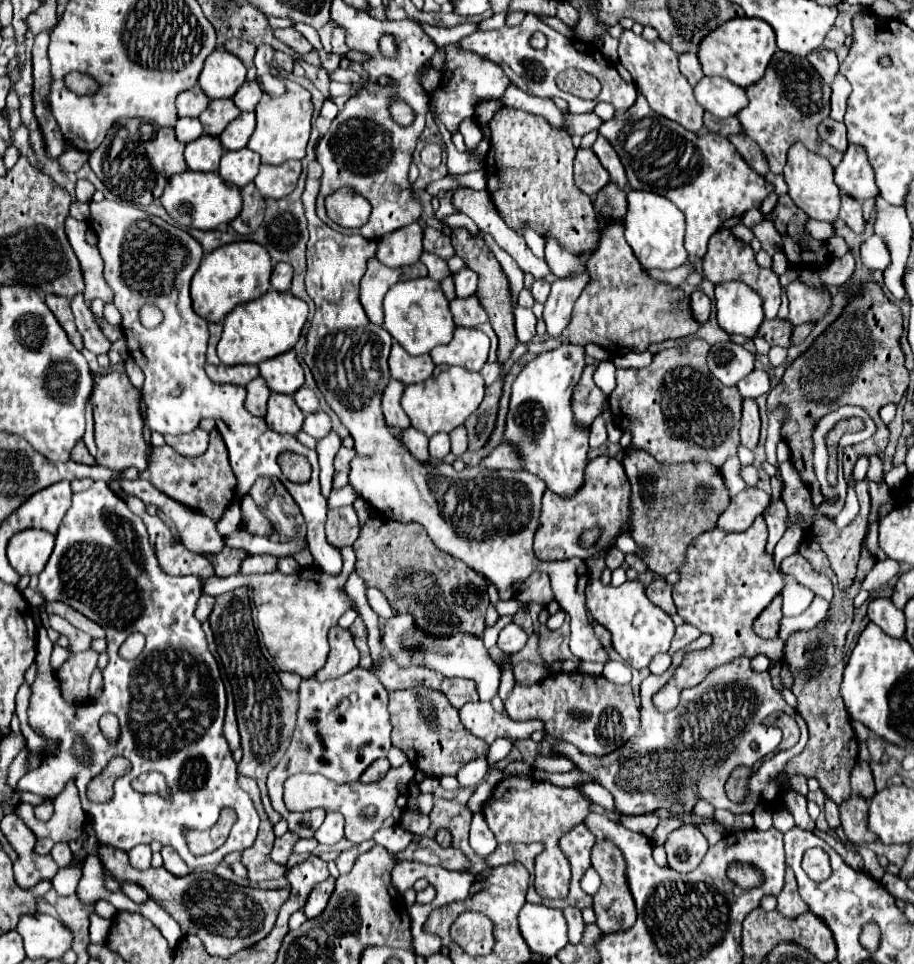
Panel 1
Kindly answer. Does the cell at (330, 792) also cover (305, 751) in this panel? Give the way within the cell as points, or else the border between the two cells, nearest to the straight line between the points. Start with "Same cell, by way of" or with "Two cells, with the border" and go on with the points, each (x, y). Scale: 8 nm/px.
Two cells, with the border (283, 791), (283, 784), (285, 784), (286, 779), (296, 773), (320, 774), (341, 784), (360, 780)

